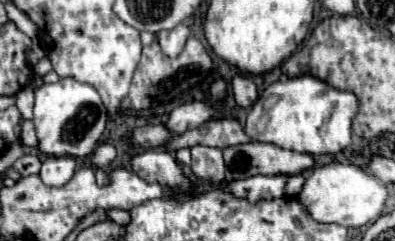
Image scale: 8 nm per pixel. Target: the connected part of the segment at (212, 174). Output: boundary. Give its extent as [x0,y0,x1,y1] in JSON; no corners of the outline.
[192,145,226,183]

